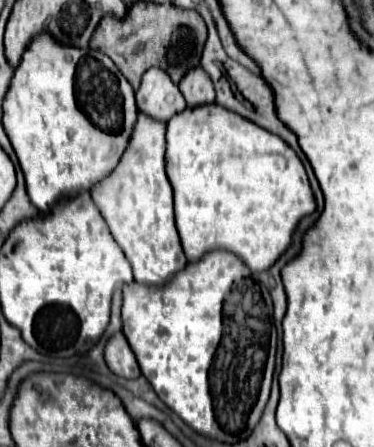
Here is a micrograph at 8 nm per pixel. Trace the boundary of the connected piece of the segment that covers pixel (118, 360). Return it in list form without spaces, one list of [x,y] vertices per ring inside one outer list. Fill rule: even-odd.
[[[121,331],[107,339],[105,361],[113,373],[117,373],[125,379],[135,379],[141,373],[137,359],[135,359],[135,355],[133,355],[133,351],[131,351],[131,347]]]

